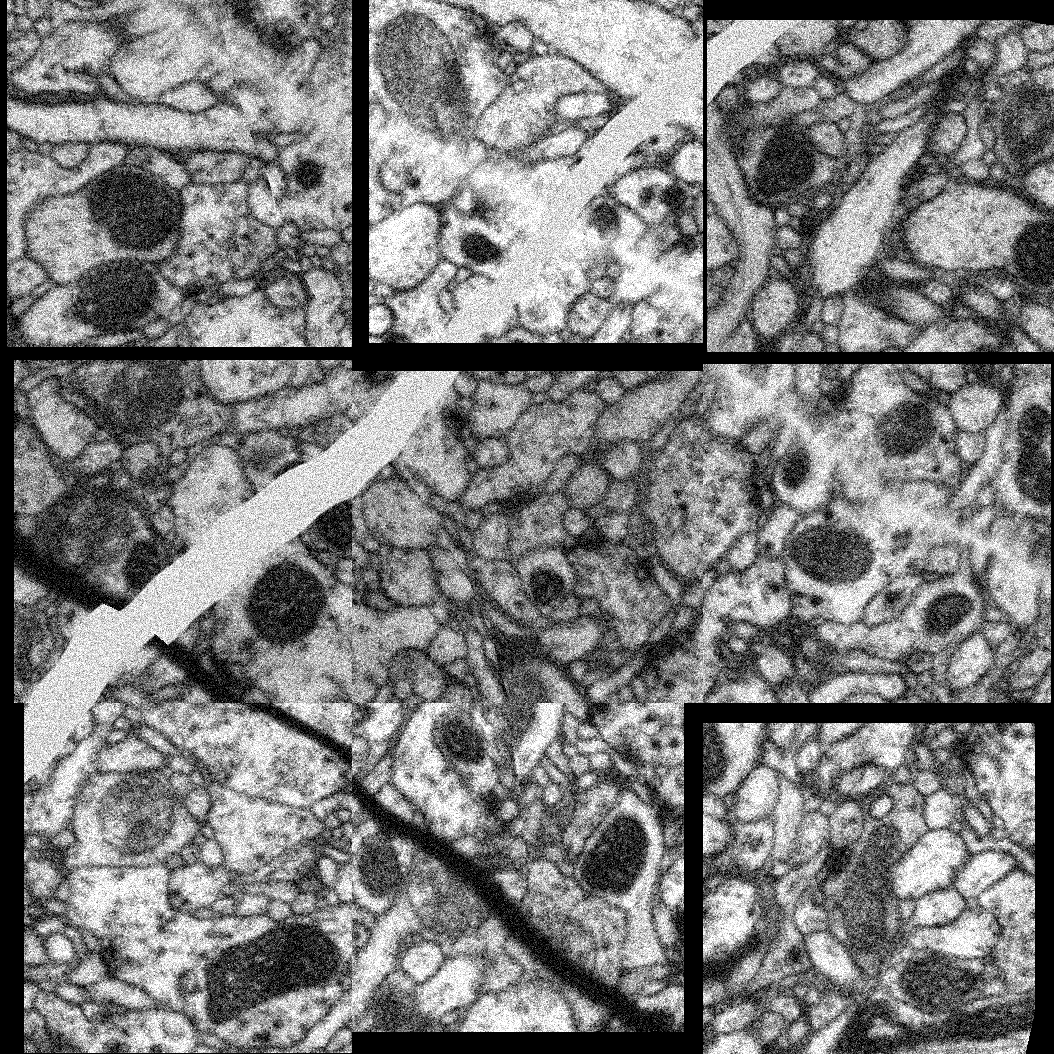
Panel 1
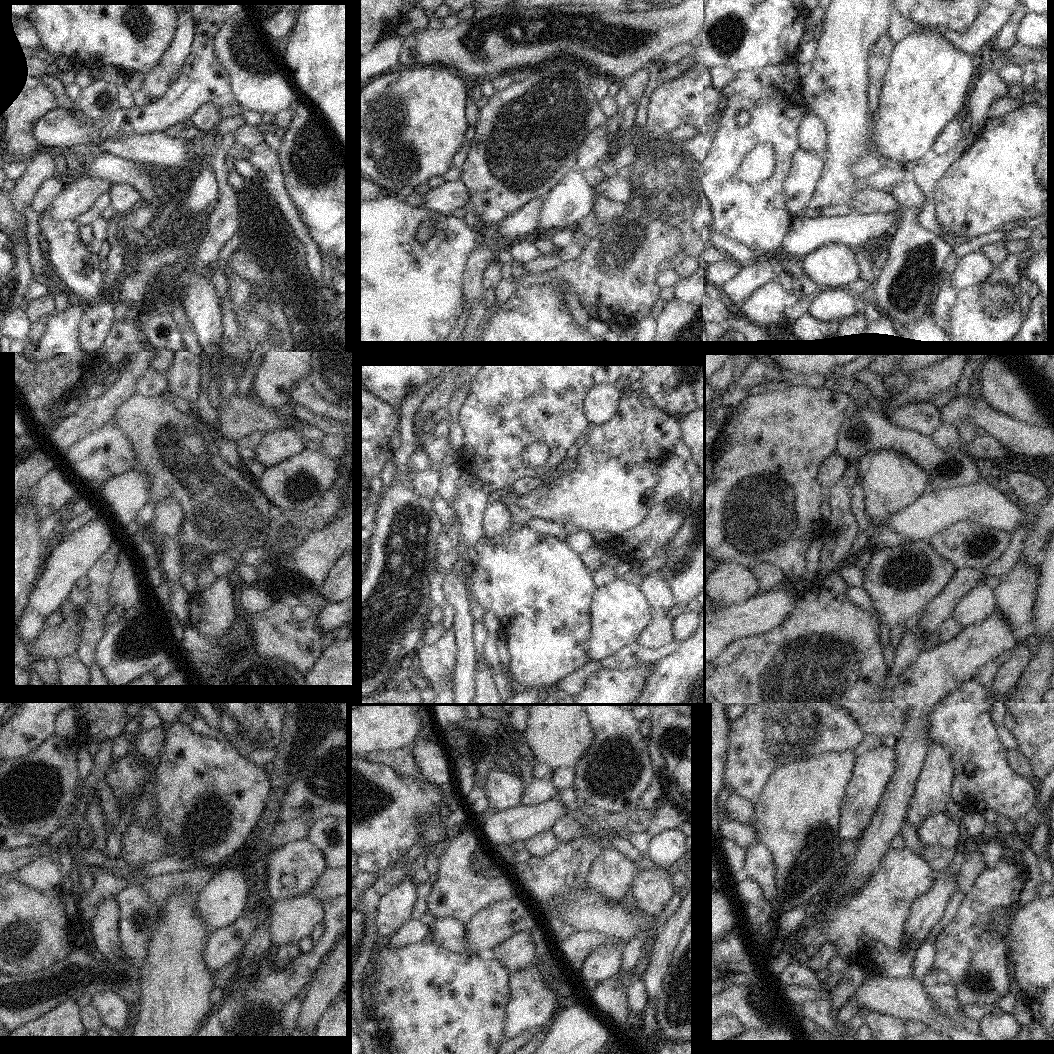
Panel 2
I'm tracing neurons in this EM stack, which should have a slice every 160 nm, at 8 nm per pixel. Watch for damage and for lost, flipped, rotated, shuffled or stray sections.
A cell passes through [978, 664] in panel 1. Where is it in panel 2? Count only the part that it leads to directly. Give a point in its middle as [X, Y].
[978, 604]

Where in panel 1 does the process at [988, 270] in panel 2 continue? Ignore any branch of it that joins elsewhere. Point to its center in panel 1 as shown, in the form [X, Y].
[1042, 322]

